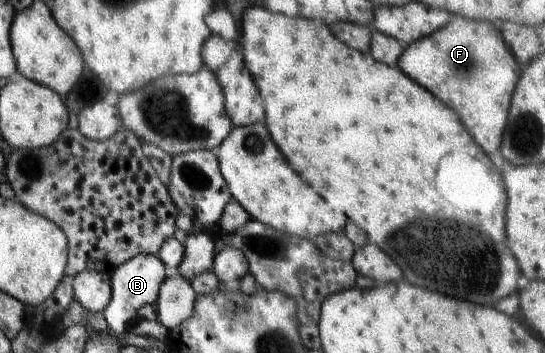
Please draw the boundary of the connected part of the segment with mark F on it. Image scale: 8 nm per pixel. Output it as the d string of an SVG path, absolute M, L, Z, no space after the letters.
M452 16L447 26L404 47L397 65L413 82L431 92L437 100L457 114L463 126L475 138L477 146L481 146L489 156L499 152L507 126L511 96L519 82L521 66L517 64L513 54L505 46L503 37L493 28L491 22L475 22L462 16Z

